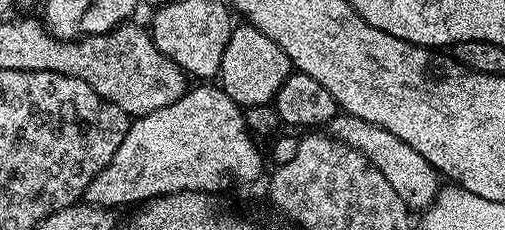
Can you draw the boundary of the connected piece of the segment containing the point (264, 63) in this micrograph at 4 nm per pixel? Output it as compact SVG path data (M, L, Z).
M241 26L231 30L228 45L224 48L224 61L220 61L217 82L222 91L243 109L273 103L280 85L284 85L286 78L292 74L290 59L284 49L272 41L272 37L264 37L264 33L255 27Z

